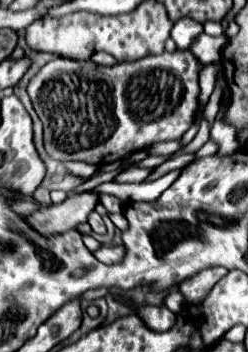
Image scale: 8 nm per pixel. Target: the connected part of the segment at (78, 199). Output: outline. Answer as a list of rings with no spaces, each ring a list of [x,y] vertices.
[[[99,191],[77,193],[67,197],[59,205],[51,205],[47,209],[35,211],[27,219],[29,223],[33,223],[33,227],[37,227],[37,231],[41,231],[41,235],[55,235],[85,223],[89,213],[95,211],[97,203],[99,203]]]

